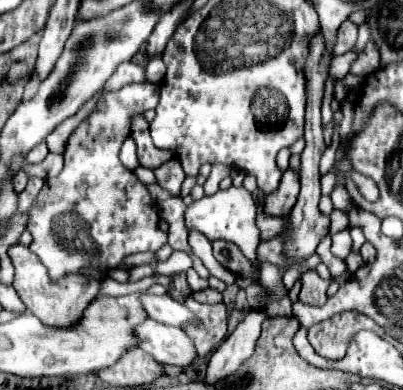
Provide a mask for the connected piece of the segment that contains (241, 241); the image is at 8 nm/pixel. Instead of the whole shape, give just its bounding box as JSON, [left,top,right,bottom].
[185,188,261,270]

